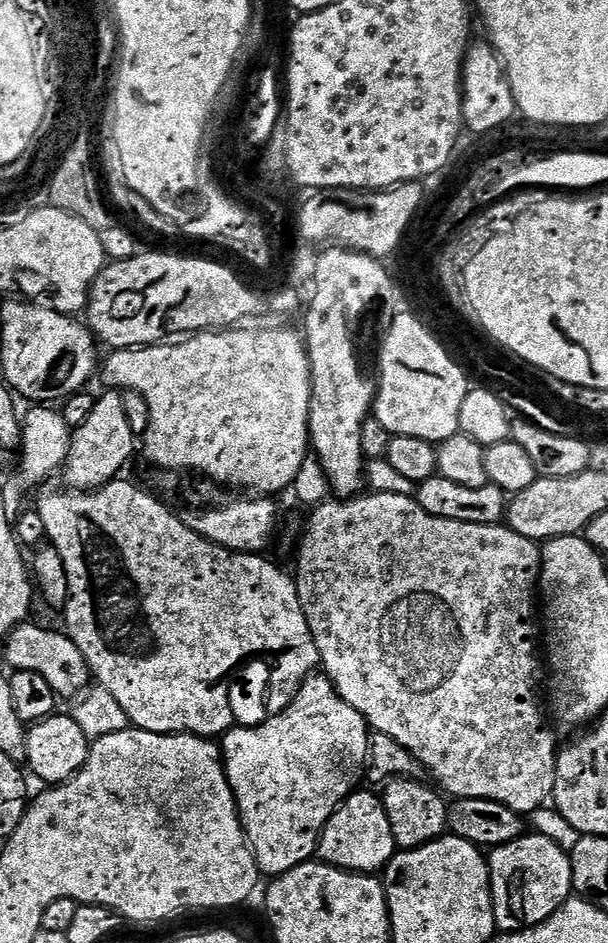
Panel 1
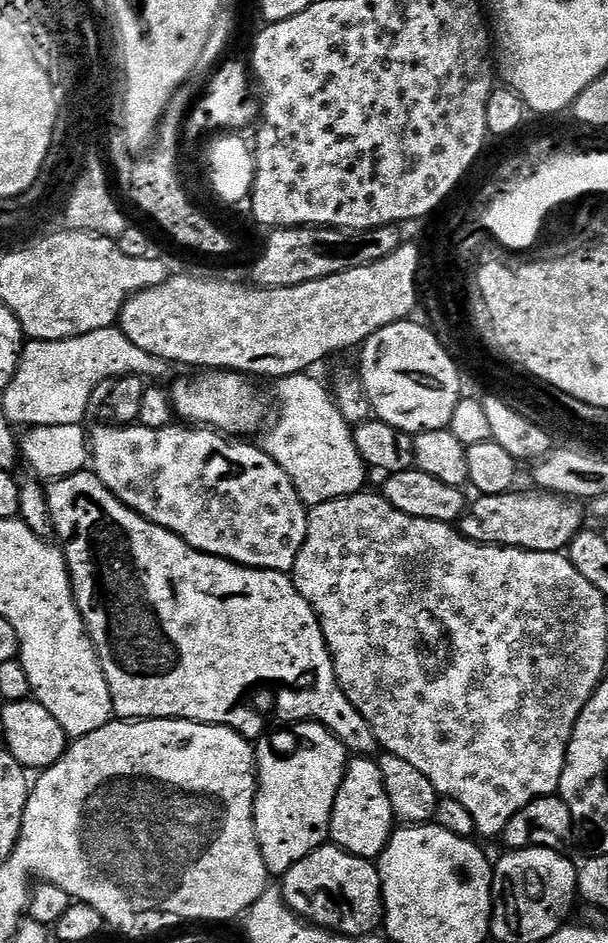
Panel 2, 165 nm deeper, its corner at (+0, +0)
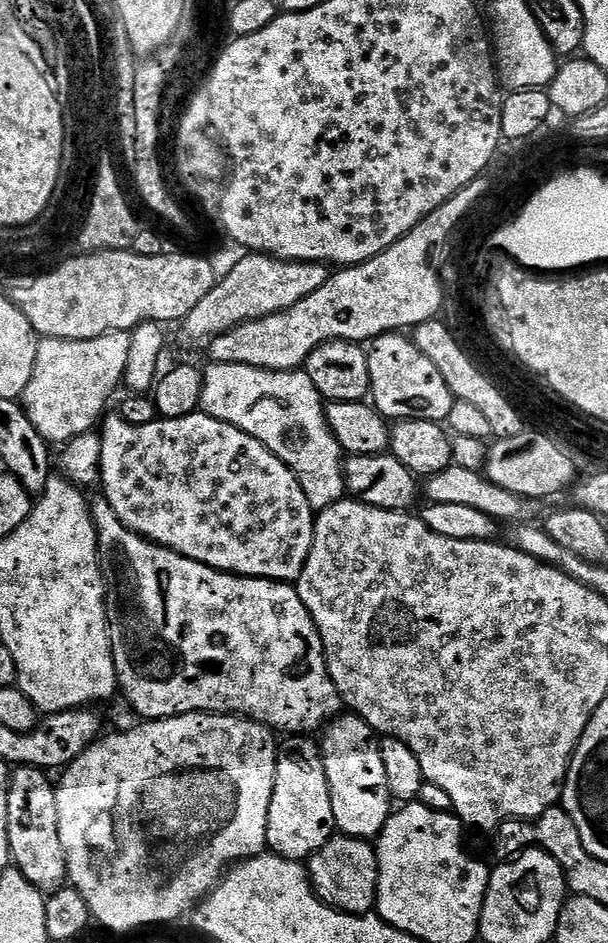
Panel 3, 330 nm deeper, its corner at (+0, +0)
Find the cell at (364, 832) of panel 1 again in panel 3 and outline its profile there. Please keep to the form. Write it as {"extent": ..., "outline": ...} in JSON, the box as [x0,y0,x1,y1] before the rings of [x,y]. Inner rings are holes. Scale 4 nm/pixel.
{"extent":[319,714,394,841],"outline":[[[341,714],[323,729],[323,736],[324,740],[319,741],[320,757],[324,759],[337,829],[358,840],[371,841],[379,837],[394,811],[394,801],[386,786],[377,732],[361,716]]]}

